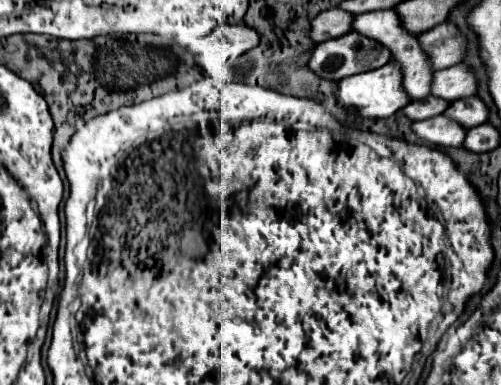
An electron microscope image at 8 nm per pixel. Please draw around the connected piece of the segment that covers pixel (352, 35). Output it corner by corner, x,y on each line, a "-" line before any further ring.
350,31
344,37
336,37
336,39
328,39
328,41
318,43
314,53
312,53
312,59
310,59
310,69
324,79
340,81
340,79
350,77
350,75
378,69
378,67
386,65
390,59
392,59
392,55
390,55
390,49
386,45
382,45
376,39
370,39
366,35
360,35
356,31

